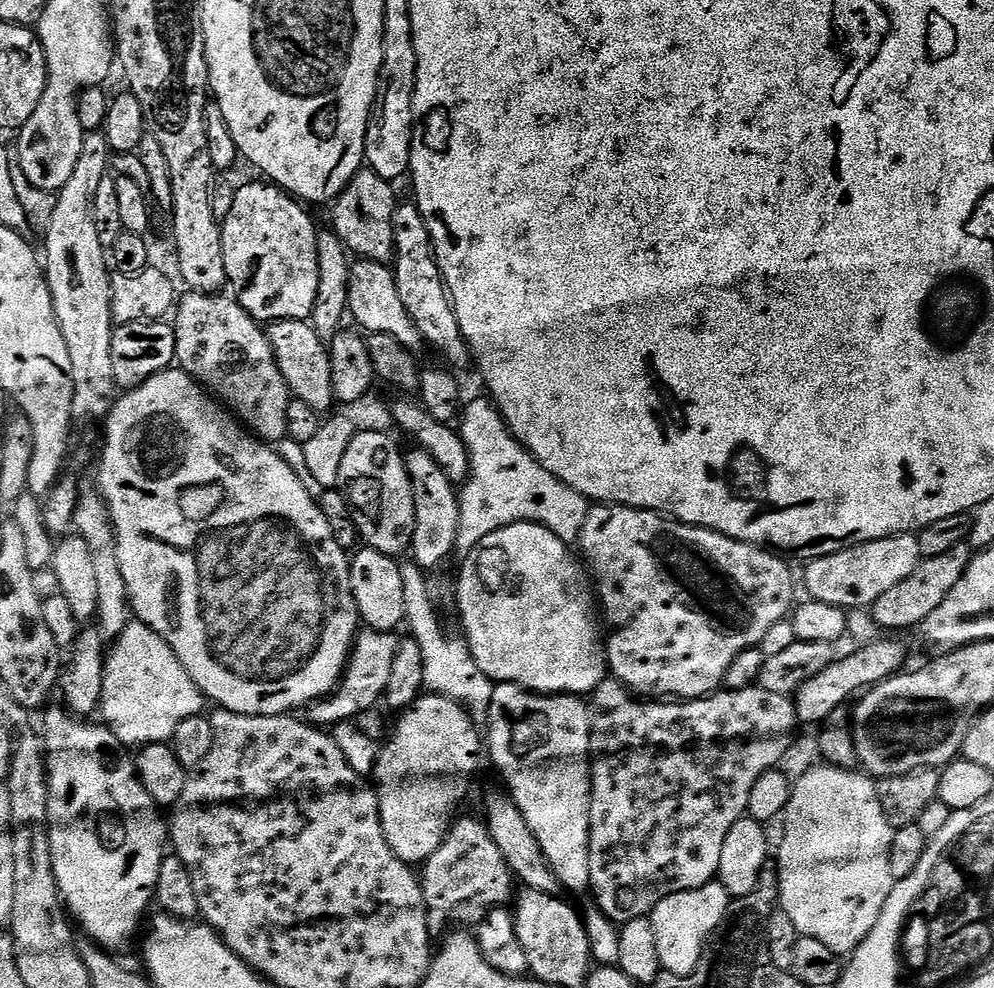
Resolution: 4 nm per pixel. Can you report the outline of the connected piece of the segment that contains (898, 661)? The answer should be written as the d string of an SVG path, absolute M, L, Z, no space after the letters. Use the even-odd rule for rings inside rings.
M881 638L873 644L857 647L855 649L857 652L852 652L849 656L842 657L841 660L840 657L833 659L832 664L826 666L826 670L822 670L822 674L814 674L801 685L794 693L797 721L801 725L819 726L830 718L835 708L845 707L849 703L847 700L851 701L861 690L867 690L873 684L881 684L883 680L889 680L890 677L897 675L905 667L903 666L904 648L896 641L899 639L888 639L892 640Z

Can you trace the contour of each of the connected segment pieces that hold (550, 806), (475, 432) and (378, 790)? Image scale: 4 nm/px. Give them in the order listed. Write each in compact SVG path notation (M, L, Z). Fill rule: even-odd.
M497 683L492 690L490 698L490 706L488 707L488 719L486 721L488 727L488 736L486 732L486 752L492 755L492 764L500 771L502 779L508 783L506 787L507 795L518 806L518 810L522 814L522 818L526 822L526 826L530 826L530 830L534 834L534 838L542 854L547 858L548 864L552 867L552 873L556 876L556 881L560 883L561 889L568 892L585 892L591 889L590 882L590 822L588 821L588 801L592 794L592 778L590 775L589 750L590 746L590 730L592 729L592 718L590 708L581 697L569 696L567 694L541 694L539 692L530 692L527 688L520 688L516 684Z
M483 399L465 403L458 420L460 441L468 451L468 478L458 492L460 513L455 551L467 554L482 538L511 524L537 524L553 532L563 544L575 545L589 501L539 464L512 436L491 399Z
M421 695L397 716L400 717L392 728L392 737L376 753L374 791L380 807L382 830L390 850L394 850L403 864L420 866L430 858L430 854L434 854L434 850L438 850L438 846L442 846L454 823L456 807L463 802L472 784L480 752L482 756L482 736L476 733L477 721L469 716L461 704L455 704L445 696Z

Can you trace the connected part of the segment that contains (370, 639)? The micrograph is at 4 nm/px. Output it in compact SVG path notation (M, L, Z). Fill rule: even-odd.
M365 627L357 631L356 639L352 646L344 674L336 691L325 696L324 699L315 701L307 709L307 719L316 726L335 726L345 722L355 721L355 716L371 710L375 704L381 703L386 690L386 678L390 678L390 665L394 662L394 654L398 640L391 631L377 632L373 628Z

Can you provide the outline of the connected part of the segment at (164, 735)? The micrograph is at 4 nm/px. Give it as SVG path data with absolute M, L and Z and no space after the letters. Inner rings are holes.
M128 624L111 645L104 661L104 681L99 715L114 738L125 746L163 744L171 741L178 722L205 711L206 697L186 674L172 647L150 626Z

